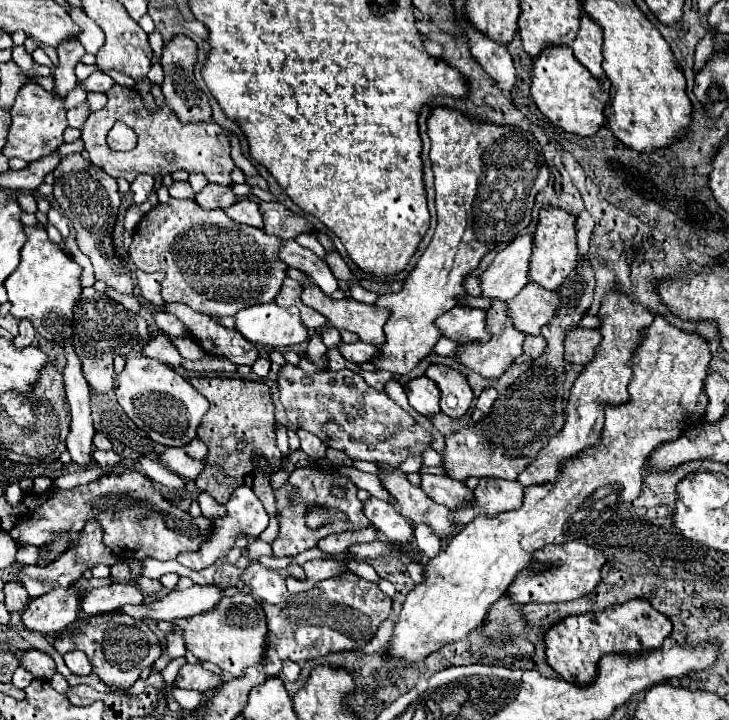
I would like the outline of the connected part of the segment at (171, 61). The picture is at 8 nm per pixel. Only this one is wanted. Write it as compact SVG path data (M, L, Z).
M176 36L168 44L164 44L162 50L162 68L164 68L164 82L162 82L162 94L166 98L166 104L178 114L182 122L206 122L212 120L212 110L208 104L208 96L202 92L194 78L194 64L198 60L198 48L196 42L188 36Z

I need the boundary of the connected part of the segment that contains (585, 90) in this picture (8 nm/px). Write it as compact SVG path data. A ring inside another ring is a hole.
M552 46L546 48L536 60L534 60L534 70L532 70L532 90L530 90L538 110L558 128L564 132L590 138L594 136L604 124L604 106L610 98L610 82L600 80L590 76L578 60L574 60L572 48L568 46Z

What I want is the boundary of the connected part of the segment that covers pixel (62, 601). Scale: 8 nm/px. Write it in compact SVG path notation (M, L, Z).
M58 588L32 600L22 614L22 626L32 632L60 634L66 630L80 612L80 592L72 592L70 588Z

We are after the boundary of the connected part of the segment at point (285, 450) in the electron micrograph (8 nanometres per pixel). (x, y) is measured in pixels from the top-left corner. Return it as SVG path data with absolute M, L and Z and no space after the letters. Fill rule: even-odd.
M284 425L277 426L276 443L278 450L282 452L283 456L287 456L290 452L287 436L288 428Z

